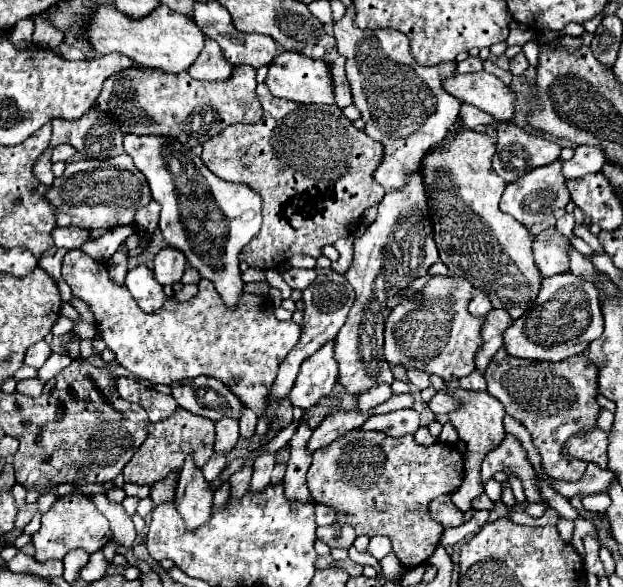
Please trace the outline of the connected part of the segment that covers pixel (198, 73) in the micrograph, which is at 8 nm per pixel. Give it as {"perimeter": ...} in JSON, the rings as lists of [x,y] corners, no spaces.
{"perimeter":[[[205,36],[205,48],[187,72],[195,80],[227,80],[231,76],[231,68],[233,66],[223,58],[219,44],[211,42],[211,38]]]}

